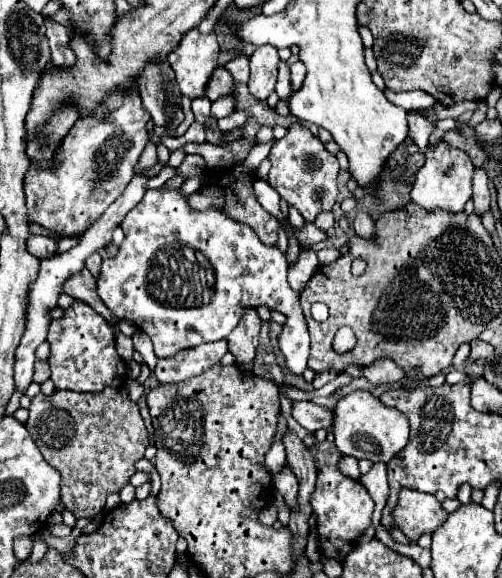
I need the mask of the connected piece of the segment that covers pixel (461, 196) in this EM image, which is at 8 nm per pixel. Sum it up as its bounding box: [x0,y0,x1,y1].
[409,141,475,213]

